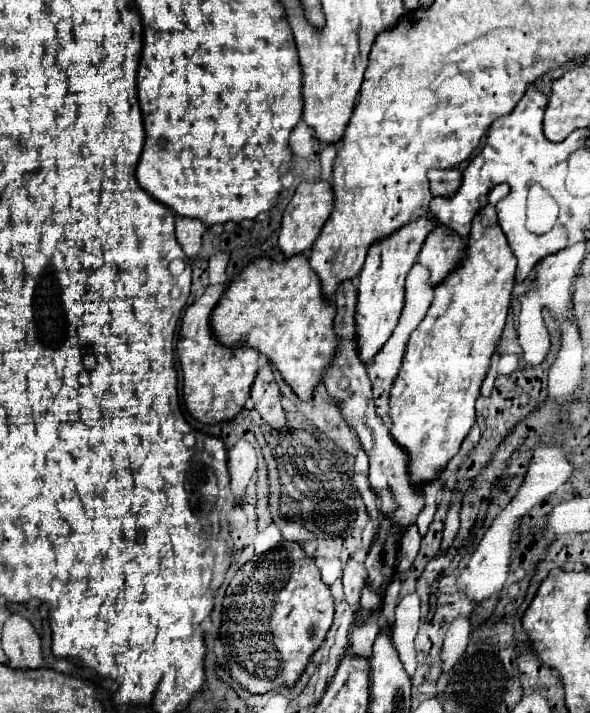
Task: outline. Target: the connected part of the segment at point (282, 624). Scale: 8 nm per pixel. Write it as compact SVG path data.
M290 541L254 557L240 573L234 579L238 591L226 591L216 609L216 619L220 619L218 639L226 655L222 669L248 693L294 687L332 625L332 593L320 579L314 559Z

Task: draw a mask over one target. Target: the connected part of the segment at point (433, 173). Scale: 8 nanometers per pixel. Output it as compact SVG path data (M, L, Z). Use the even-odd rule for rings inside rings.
M430 169L428 179L430 179L432 197L452 197L460 187L462 173L458 169L448 169L448 171Z

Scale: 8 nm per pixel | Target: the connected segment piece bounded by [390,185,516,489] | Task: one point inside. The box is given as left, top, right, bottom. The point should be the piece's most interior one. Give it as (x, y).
(447, 357)

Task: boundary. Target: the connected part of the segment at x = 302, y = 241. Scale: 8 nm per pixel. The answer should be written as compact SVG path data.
M314 181L314 183L300 183L296 189L292 201L288 203L284 215L282 215L282 227L278 235L278 247L284 257L292 257L296 253L304 253L312 247L316 237L320 235L320 229L324 227L326 219L330 217L330 211L334 207L334 195L330 191L328 181Z

